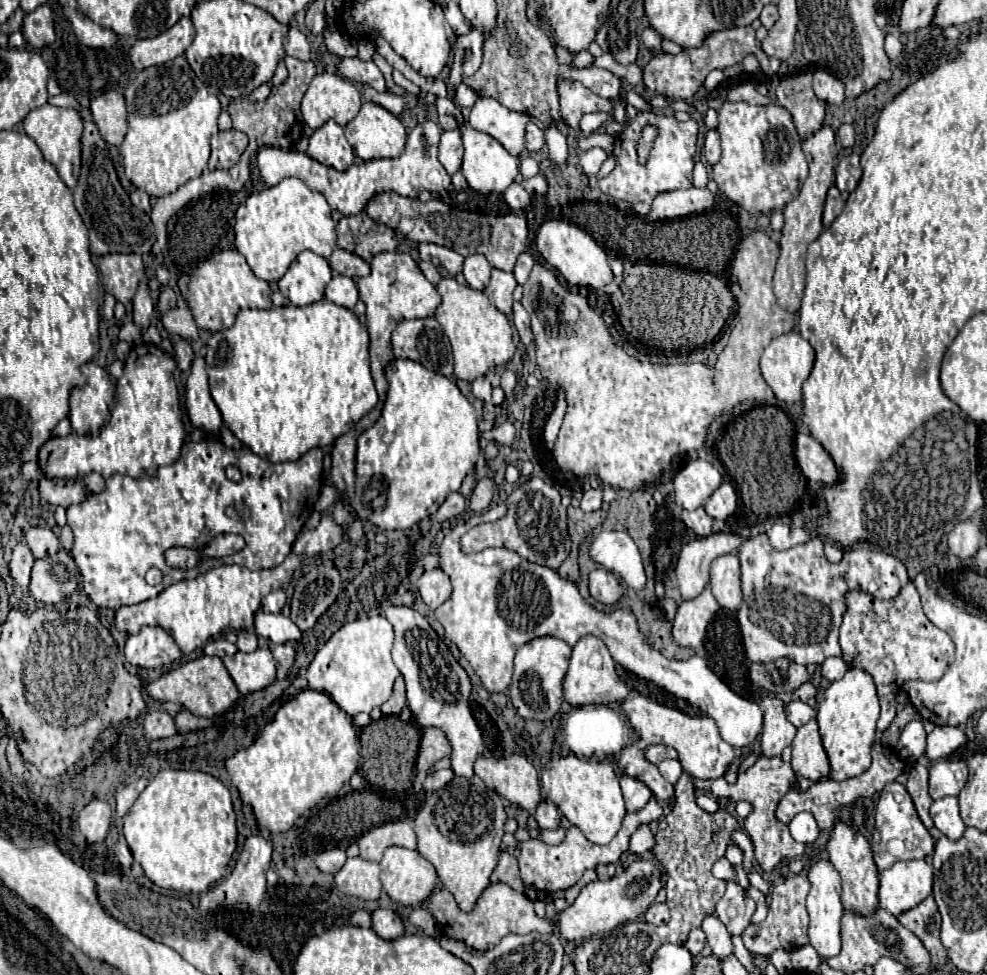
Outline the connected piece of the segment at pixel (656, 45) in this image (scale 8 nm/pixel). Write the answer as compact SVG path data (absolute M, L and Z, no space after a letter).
M645 28L645 32L643 32L641 40L643 40L643 44L645 44L653 54L663 54L661 38L659 38L659 34L657 34L653 28Z

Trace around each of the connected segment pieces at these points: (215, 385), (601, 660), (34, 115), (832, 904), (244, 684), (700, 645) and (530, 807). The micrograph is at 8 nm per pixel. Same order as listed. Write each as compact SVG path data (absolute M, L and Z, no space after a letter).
M319 300L309 306L281 306L281 308L246 309L237 314L237 320L233 328L215 332L211 340L207 342L207 354L205 354L205 364L207 364L207 376L209 376L209 390L211 398L217 404L223 424L245 444L249 446L257 456L269 458L271 462L291 462L301 458L301 454L309 452L311 448L325 448L331 446L341 434L345 434L351 426L355 426L363 416L369 414L369 410L377 404L377 392L373 386L373 378L369 372L369 334L367 328L357 320L357 316L343 308L337 306L329 300Z
M583 636L575 646L569 660L567 674L563 678L563 696L571 706L583 704L613 704L627 698L631 690L619 678L615 670L615 662L607 650L607 646L595 636Z
M43 104L25 116L23 130L29 138L37 142L45 160L55 166L59 178L67 184L67 188L75 188L81 170L81 132L83 132L81 116L73 108L57 108L51 104Z
M815 860L809 870L807 878L811 882L811 890L807 896L807 912L811 916L809 924L809 942L811 946L819 952L823 958L837 956L841 952L841 934L839 934L839 922L843 916L843 906L841 906L841 876L837 874L835 866L829 860Z
M259 648L251 654L237 652L233 656L225 656L223 664L241 694L259 692L275 680L275 660L271 650Z
M707 584L705 590L693 598L683 600L677 608L677 616L673 620L673 638L677 644L687 648L704 649L707 624L711 622L713 614L719 610L717 600L711 594L711 586Z
M485 752L475 760L475 774L481 776L483 782L499 796L525 808L529 814L533 814L541 802L539 774L521 754L495 758L493 754Z

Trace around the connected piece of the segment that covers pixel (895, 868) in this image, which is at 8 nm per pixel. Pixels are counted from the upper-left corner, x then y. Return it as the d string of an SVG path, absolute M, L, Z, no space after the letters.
M925 860L895 862L879 874L879 906L901 916L931 894L933 866Z

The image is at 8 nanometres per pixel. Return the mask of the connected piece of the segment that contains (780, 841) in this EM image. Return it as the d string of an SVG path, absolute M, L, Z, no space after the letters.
M781 756L777 758L759 758L751 768L747 768L745 772L739 774L735 784L727 784L725 778L717 778L717 780L701 780L701 778L693 778L693 786L695 790L707 790L713 796L727 796L733 802L739 800L747 800L753 804L753 812L745 818L745 832L749 834L751 842L753 842L753 850L755 850L755 862L761 866L761 870L775 870L777 866L781 866L785 860L793 860L803 856L805 852L805 844L795 842L789 834L787 824L779 822L775 816L777 810L777 802L793 788L795 782L795 772L791 768L789 762L783 762Z

